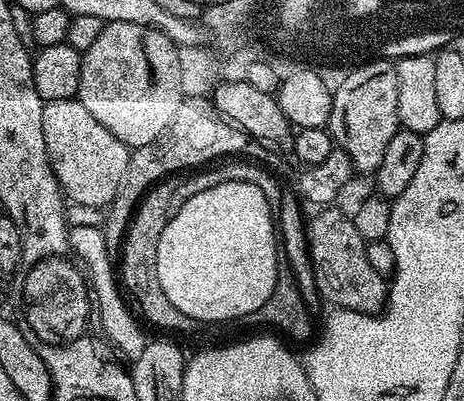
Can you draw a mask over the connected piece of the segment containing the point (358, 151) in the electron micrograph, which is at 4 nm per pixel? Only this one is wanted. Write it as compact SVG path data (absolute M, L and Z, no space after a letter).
M381 60L356 65L344 73L347 74L344 75L343 82L339 86L336 84L331 94L331 110L325 128L330 133L332 142L347 152L356 174L371 175L385 156L389 139L393 139L393 135L401 128L397 115L397 71L392 72L386 61Z

